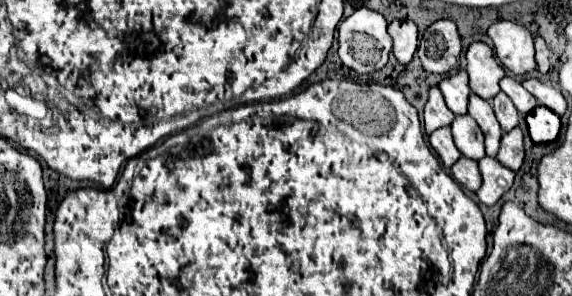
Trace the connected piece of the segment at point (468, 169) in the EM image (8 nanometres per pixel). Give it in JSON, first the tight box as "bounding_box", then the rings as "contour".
{"bounding_box":[450,157,482,191],"contour":[[[460,157],[452,167],[450,167],[454,179],[458,183],[462,183],[466,189],[470,191],[476,191],[482,183],[482,177],[480,177],[480,171],[478,171],[478,163],[474,159],[468,159],[468,157]]]}

